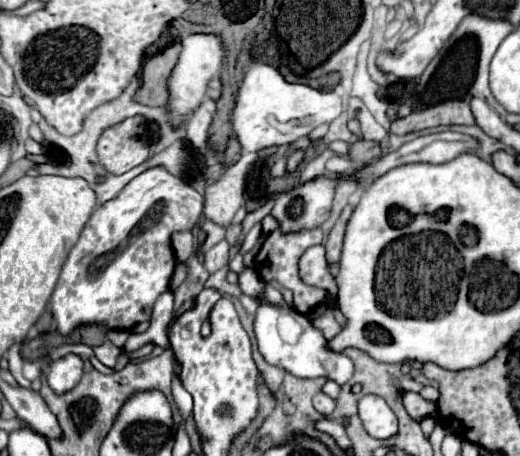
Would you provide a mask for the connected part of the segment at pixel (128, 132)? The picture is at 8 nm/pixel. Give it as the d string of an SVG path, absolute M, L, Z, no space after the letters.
M135 115L105 129L97 141L97 157L99 163L115 175L141 165L149 157L147 119Z

